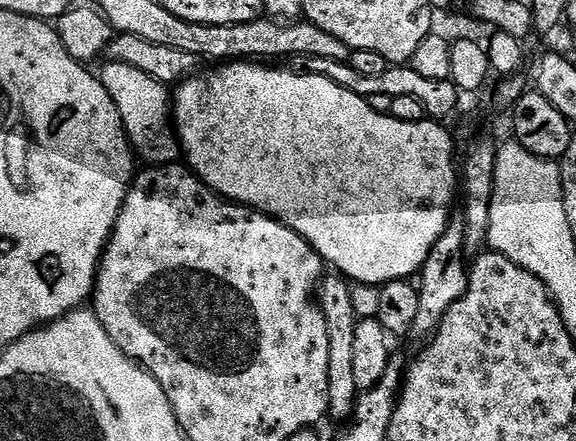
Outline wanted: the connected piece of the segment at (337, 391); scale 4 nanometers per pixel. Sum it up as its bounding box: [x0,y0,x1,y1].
[314,276,361,423]

